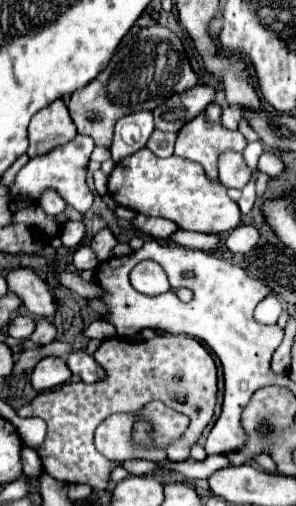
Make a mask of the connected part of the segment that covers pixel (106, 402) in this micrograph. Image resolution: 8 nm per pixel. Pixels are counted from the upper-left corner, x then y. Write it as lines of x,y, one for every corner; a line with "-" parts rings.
115,336
115,338
107,338
101,342
99,350
93,354
93,358
105,368
107,378
97,382
97,384
83,384
83,382
66,382
59,388
51,388
47,392
39,392
29,404
21,406
17,410
17,414
21,418
31,418
31,416
39,416
47,422
47,438
45,442
35,448
43,468
49,476
53,476
59,482
65,484
87,484
93,490
105,490
111,482
111,472
119,466
119,462
111,462
107,460
103,454
97,452
97,448
93,446
93,432
99,426
99,422
103,422
107,416
115,414
115,412
135,412
139,408
143,408
147,402
151,400
159,400
165,406
183,412
189,416
191,424
185,432
183,438
179,438
173,446
167,448
167,458
171,462
185,462
189,460
189,450
191,446
199,440
199,436
203,434
203,430
207,428
207,424
211,422
213,414
215,414
215,404
217,404
217,366
213,356
193,338
193,336
157,336
153,340
129,340
123,336

